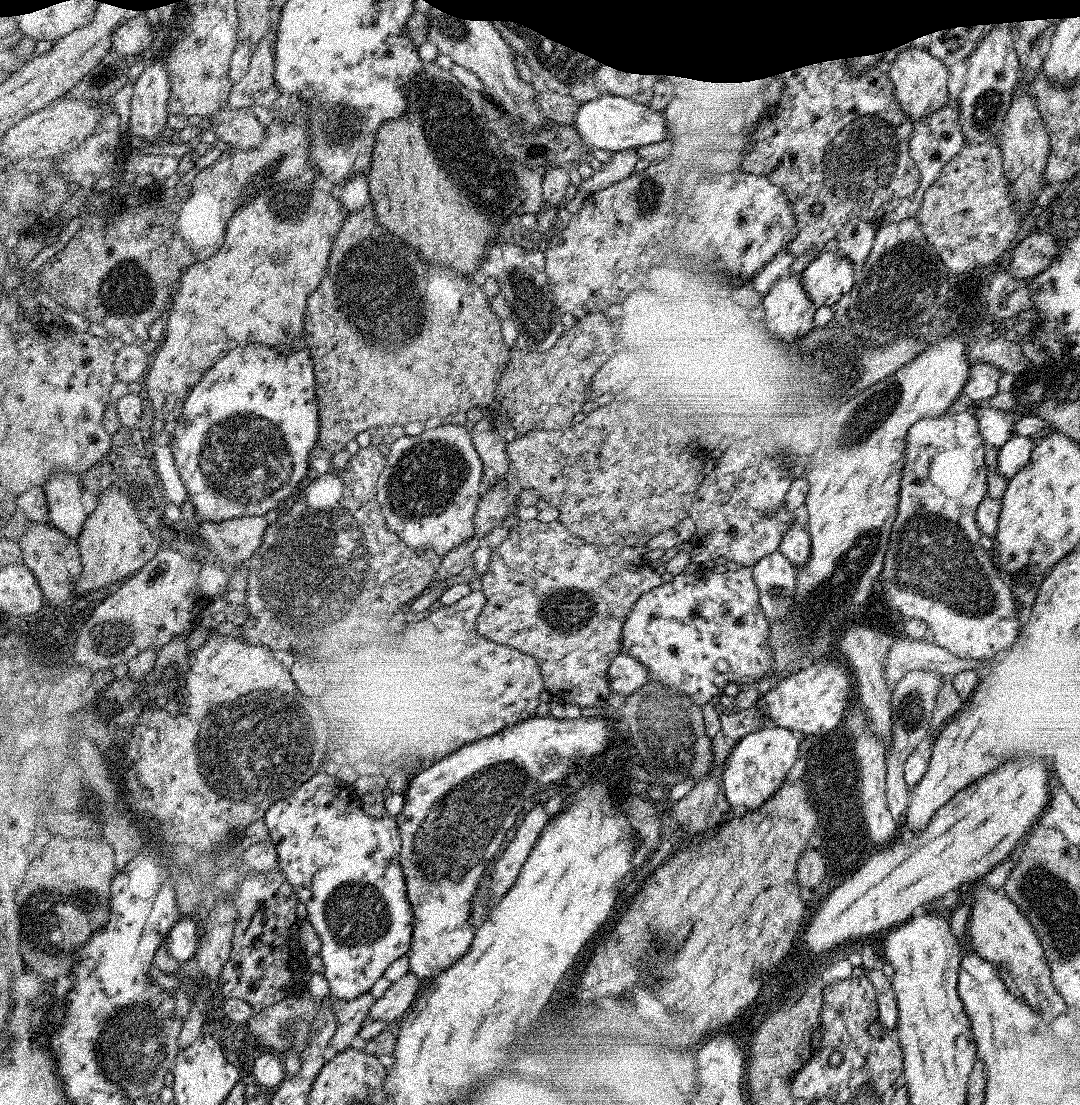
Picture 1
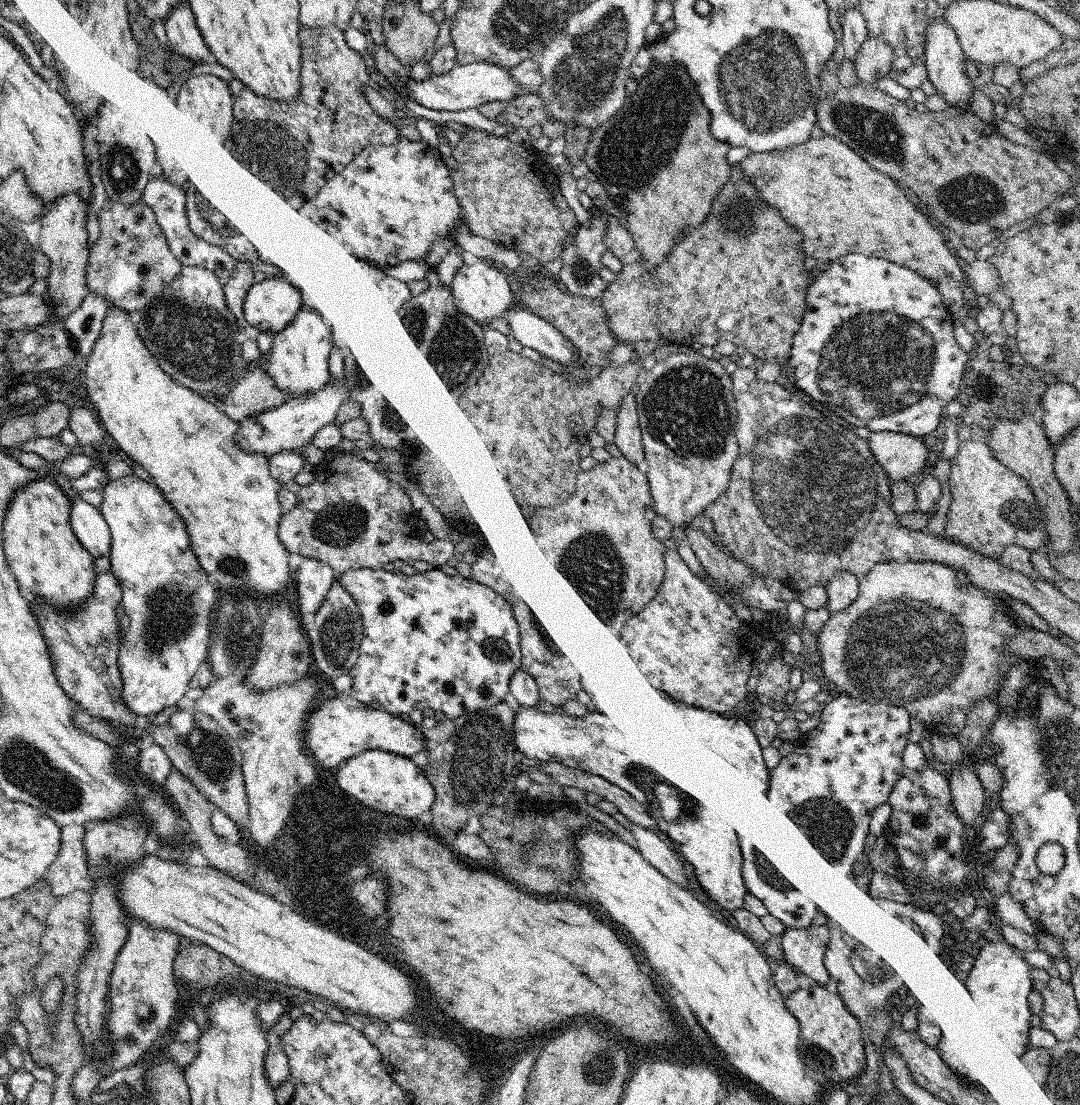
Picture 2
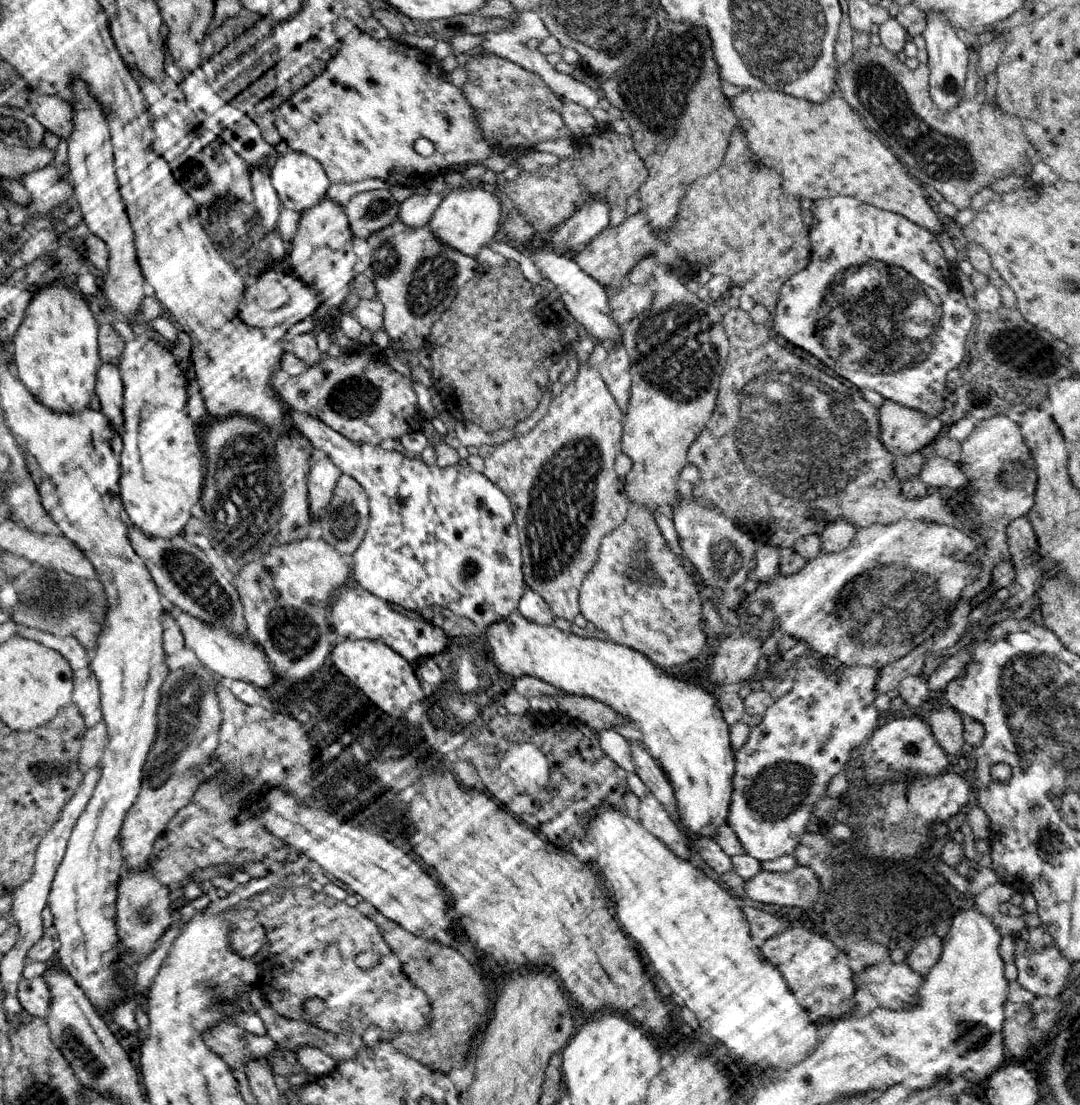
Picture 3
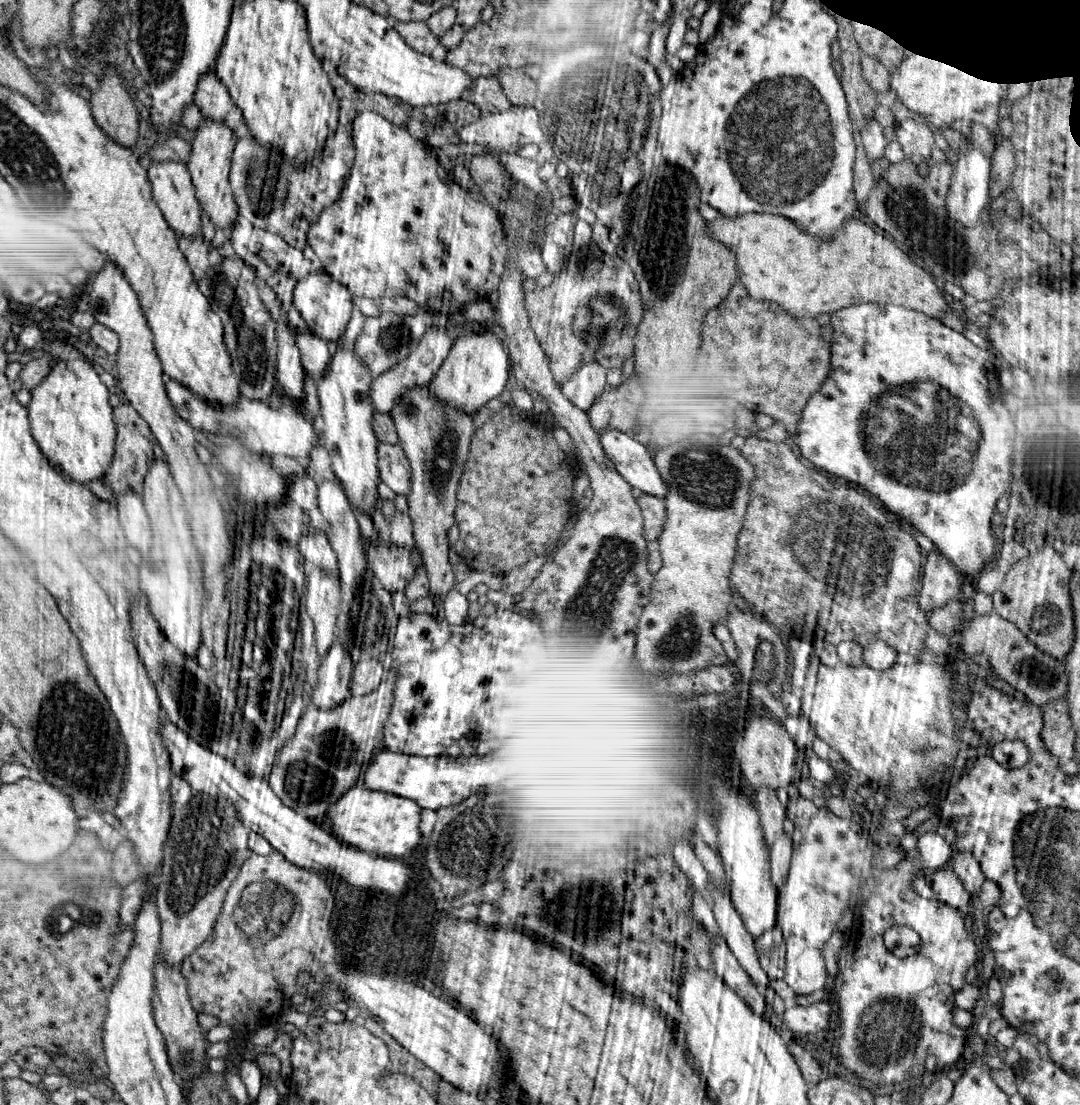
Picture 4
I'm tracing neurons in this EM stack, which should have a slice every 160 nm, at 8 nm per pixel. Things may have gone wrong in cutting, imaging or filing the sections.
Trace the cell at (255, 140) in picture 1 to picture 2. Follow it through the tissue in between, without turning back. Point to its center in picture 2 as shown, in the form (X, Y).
(872, 63)

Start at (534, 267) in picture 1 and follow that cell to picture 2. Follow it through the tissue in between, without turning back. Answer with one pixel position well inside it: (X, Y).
(580, 261)

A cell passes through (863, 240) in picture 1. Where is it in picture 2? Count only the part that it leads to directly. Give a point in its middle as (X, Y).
(241, 280)

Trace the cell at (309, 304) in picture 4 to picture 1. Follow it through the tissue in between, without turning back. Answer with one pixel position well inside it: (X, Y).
(829, 277)

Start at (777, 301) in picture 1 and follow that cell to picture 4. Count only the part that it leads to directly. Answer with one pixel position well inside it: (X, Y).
(343, 396)

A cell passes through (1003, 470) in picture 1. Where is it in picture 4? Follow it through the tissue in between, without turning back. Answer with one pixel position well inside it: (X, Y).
(134, 526)

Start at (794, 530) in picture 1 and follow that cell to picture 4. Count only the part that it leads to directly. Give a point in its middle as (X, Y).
(335, 671)

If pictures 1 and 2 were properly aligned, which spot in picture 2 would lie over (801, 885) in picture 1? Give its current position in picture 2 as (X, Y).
(364, 913)

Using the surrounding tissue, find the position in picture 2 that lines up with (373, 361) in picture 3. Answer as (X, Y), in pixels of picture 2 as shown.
(355, 487)

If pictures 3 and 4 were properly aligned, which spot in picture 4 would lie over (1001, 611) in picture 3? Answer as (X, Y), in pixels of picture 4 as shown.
(1029, 773)

